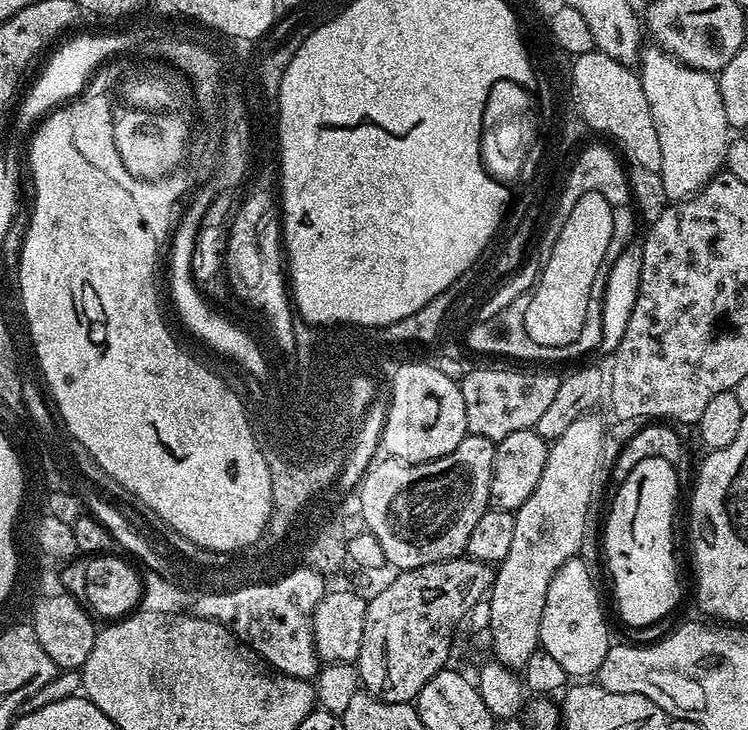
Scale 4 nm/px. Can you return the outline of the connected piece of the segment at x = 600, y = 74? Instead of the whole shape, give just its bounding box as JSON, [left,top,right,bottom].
[570,50,662,172]

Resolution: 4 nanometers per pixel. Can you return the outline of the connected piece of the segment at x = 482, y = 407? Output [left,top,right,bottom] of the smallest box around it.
[459,368,561,442]

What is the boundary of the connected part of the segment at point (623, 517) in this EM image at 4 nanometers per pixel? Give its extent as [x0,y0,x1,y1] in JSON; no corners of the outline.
[602,458,681,628]

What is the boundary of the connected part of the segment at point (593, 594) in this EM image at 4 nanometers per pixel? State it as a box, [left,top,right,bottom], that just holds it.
[540,558,610,678]

